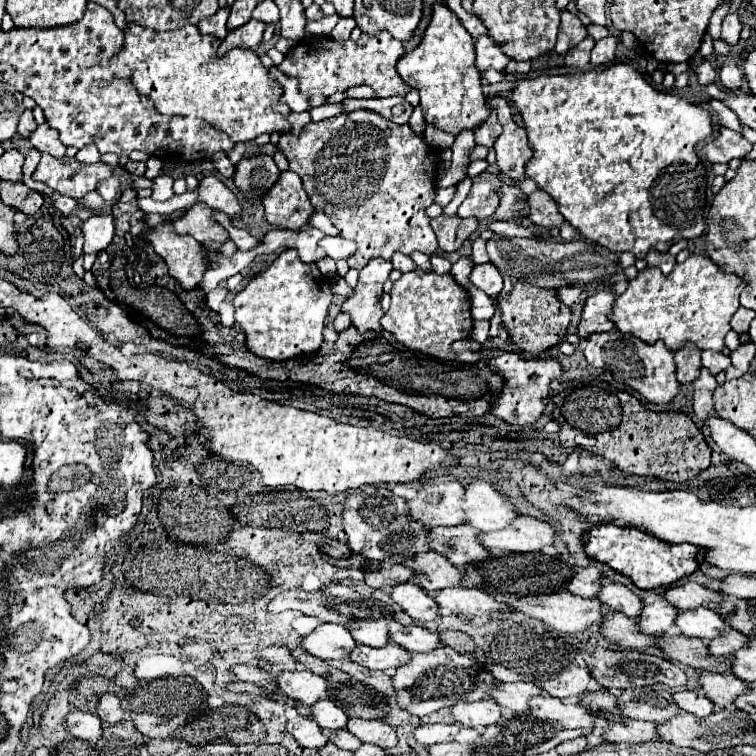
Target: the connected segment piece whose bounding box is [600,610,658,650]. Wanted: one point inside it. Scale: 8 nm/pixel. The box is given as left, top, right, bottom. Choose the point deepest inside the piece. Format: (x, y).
(618, 628)

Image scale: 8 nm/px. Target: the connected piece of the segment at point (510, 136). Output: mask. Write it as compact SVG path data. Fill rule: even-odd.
M492 98L488 100L488 106L496 108L498 122L504 128L504 132L494 142L496 166L500 168L500 174L508 176L512 182L520 182L526 178L524 166L532 158L532 148L528 144L526 130L514 122L508 100Z

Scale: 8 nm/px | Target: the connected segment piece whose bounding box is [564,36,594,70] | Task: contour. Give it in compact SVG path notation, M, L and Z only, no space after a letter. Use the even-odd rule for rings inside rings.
M586 36L578 46L568 50L568 54L564 58L564 64L572 66L572 68L578 68L578 70L584 68L590 62L590 50L592 50L592 46L594 46L594 38Z

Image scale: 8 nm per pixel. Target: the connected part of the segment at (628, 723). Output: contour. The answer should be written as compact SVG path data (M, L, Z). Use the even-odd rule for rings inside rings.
M626 718L624 722L622 720L612 722L604 738L616 744L638 744L638 742L660 740L658 726L654 722L640 722L640 720L630 720L630 718Z

